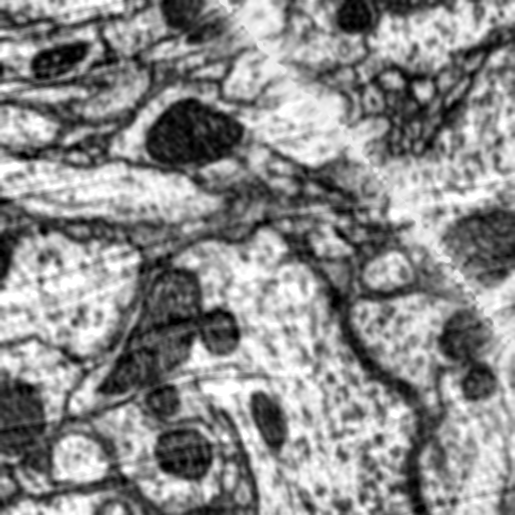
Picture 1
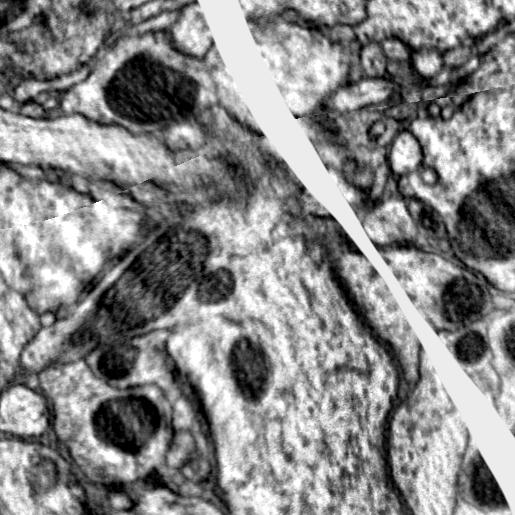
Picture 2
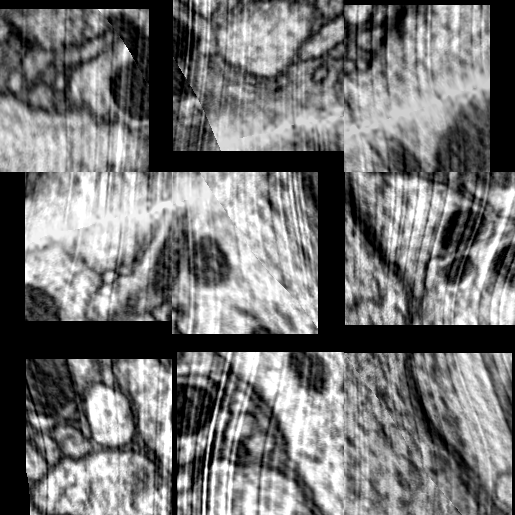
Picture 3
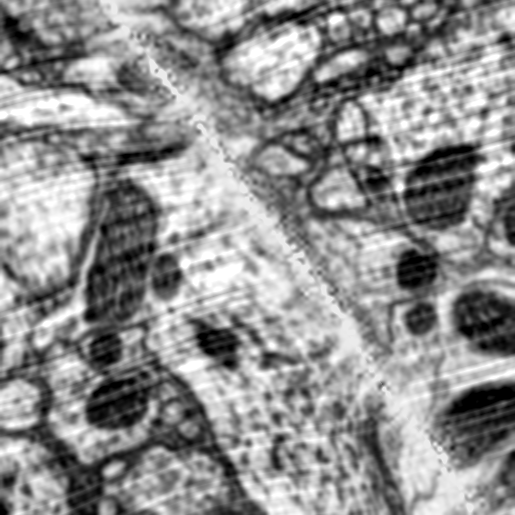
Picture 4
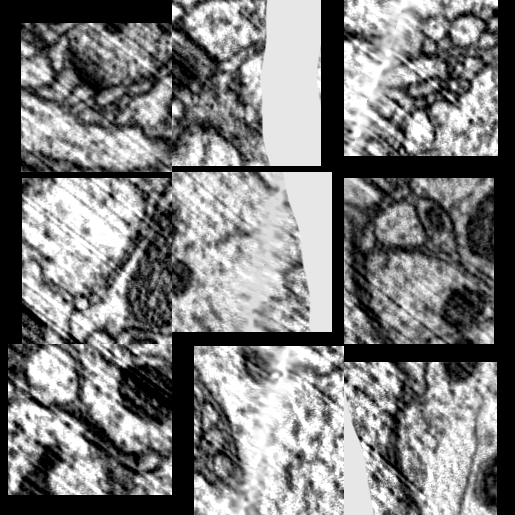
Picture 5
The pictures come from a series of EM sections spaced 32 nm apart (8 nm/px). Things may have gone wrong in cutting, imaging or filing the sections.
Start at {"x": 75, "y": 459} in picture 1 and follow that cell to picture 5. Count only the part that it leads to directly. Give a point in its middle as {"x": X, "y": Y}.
{"x": 52, "y": 374}

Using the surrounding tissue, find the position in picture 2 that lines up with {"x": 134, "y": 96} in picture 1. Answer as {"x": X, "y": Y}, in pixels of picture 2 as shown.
{"x": 87, "y": 50}

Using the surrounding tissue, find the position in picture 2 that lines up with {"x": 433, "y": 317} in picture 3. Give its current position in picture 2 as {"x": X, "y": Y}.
{"x": 423, "y": 407}

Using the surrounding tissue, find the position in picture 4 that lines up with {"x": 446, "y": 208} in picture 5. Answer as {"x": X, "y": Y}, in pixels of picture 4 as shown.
{"x": 386, "y": 175}

